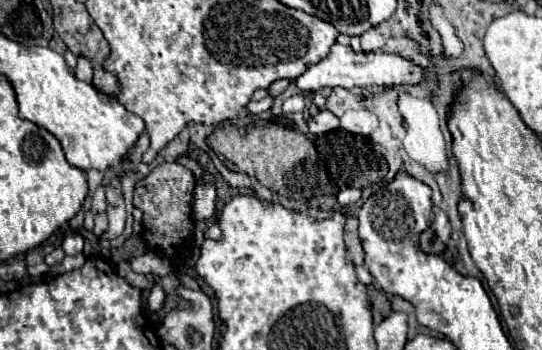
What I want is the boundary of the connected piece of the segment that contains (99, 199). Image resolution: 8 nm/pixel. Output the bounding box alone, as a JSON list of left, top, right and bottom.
[91,185,107,213]

